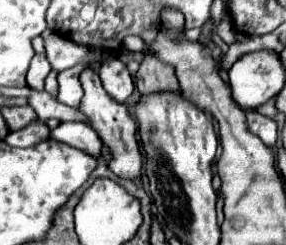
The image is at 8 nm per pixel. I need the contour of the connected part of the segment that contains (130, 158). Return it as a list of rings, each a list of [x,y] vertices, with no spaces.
[[[93,69],[83,71],[81,75],[81,85],[83,85],[83,99],[79,103],[79,111],[87,117],[91,129],[99,135],[101,143],[111,151],[111,161],[109,161],[109,169],[123,179],[129,181],[137,181],[143,177],[143,157],[141,157],[141,149],[139,149],[139,141],[137,141],[137,121],[131,113],[131,109],[125,103],[117,103],[115,99],[111,99],[107,95],[107,91],[101,85],[99,73]]]

